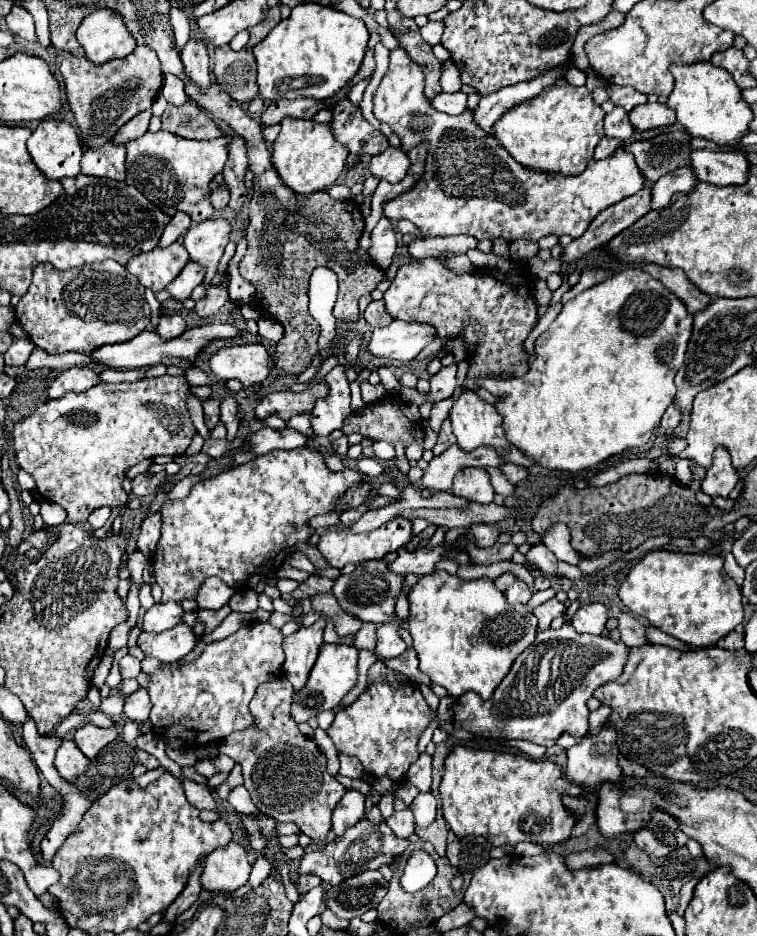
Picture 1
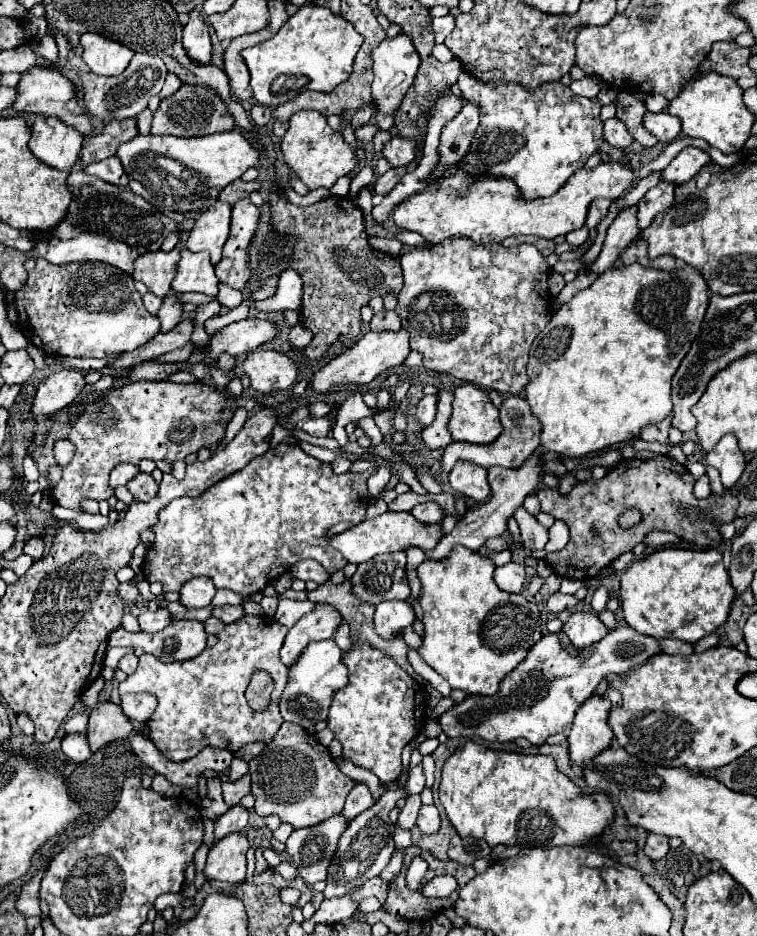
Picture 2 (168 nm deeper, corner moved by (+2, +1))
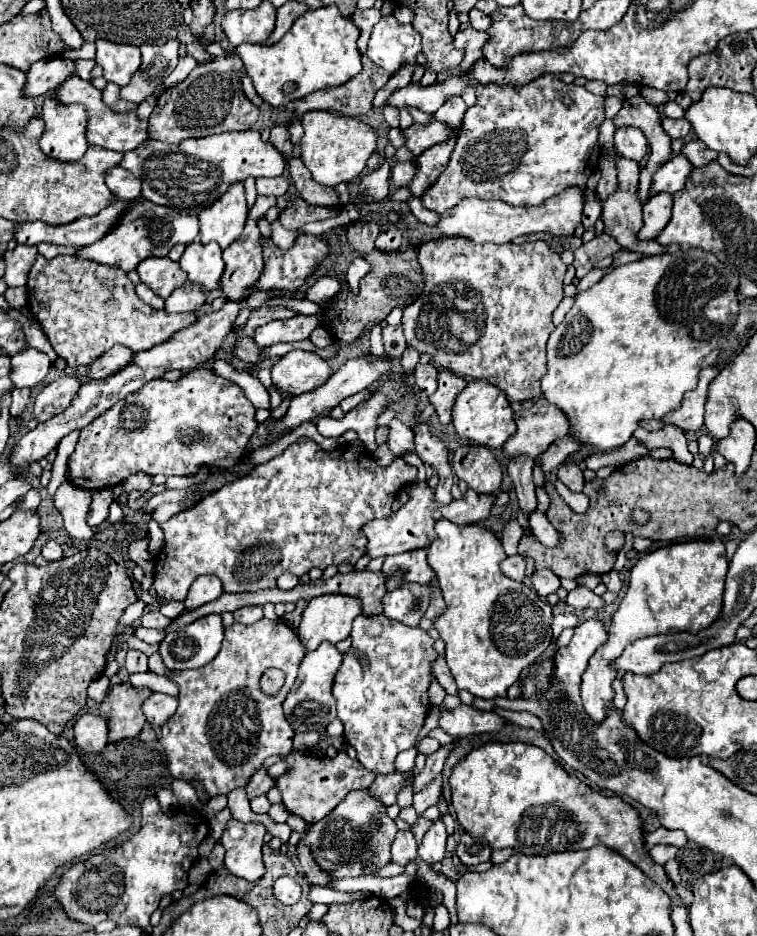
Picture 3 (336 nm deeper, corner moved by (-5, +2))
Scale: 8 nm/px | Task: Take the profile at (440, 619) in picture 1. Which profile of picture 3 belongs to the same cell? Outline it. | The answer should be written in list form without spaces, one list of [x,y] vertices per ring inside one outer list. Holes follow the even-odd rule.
[[[438,520],[438,522],[436,522],[436,534],[438,534],[438,538],[432,542],[432,546],[430,546],[430,550],[428,550],[428,564],[430,564],[430,568],[436,572],[438,584],[440,584],[440,588],[442,588],[442,596],[444,596],[444,600],[446,600],[446,610],[434,620],[434,628],[440,632],[440,638],[446,642],[446,662],[448,662],[448,668],[450,668],[450,672],[452,672],[452,676],[454,676],[458,688],[460,688],[460,690],[468,690],[472,696],[480,696],[480,698],[488,698],[488,700],[492,700],[494,696],[506,696],[506,690],[508,690],[514,682],[518,682],[522,670],[528,668],[532,662],[536,662],[536,660],[542,656],[542,652],[552,644],[552,628],[550,628],[550,624],[552,624],[552,608],[550,608],[550,604],[548,604],[542,596],[538,596],[530,586],[526,586],[524,582],[514,582],[514,580],[506,578],[506,576],[500,572],[500,562],[506,558],[506,554],[504,554],[504,548],[502,548],[500,540],[498,540],[490,530],[480,528],[480,526],[466,526],[466,528],[460,528],[460,526],[456,526],[456,524],[448,522],[448,520]]]

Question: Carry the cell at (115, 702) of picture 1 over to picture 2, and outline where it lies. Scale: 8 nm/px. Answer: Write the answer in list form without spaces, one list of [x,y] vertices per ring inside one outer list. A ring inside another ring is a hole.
[[[267,615],[249,617],[231,625],[211,617],[205,623],[205,631],[219,639],[213,647],[207,647],[195,659],[183,663],[161,663],[153,655],[141,655],[139,667],[123,683],[119,693],[153,693],[159,701],[153,717],[147,721],[149,739],[169,761],[187,761],[195,757],[203,747],[225,749],[229,753],[239,751],[247,743],[261,741],[269,745],[279,731],[283,717],[279,715],[279,697],[287,685],[287,667],[279,659],[279,649],[285,641],[287,627],[273,621]],[[263,669],[273,677],[275,689],[271,703],[263,711],[253,711],[245,701],[245,689],[253,671]]]

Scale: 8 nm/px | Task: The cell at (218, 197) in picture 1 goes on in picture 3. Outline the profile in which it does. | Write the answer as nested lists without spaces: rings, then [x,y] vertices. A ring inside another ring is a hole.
[[[256,178],[256,190],[260,196],[282,196],[288,190],[288,182],[280,178]]]

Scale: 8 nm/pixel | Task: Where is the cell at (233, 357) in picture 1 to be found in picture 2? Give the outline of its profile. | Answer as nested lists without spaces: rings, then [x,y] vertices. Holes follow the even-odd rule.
[[[255,349],[249,353],[243,369],[251,377],[251,387],[261,393],[289,389],[299,377],[297,365],[287,355],[267,349]]]

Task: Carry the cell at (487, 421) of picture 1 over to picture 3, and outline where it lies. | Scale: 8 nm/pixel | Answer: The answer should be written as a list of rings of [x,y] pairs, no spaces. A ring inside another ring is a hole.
[[[470,380],[468,386],[458,394],[452,408],[452,424],[458,436],[472,440],[474,444],[486,446],[490,450],[500,448],[506,442],[506,438],[510,438],[516,432],[516,424],[512,416],[514,410],[510,408],[506,394],[486,380]]]

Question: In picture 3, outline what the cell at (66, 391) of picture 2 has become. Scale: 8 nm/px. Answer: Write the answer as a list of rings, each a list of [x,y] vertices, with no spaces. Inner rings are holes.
[[[62,376],[48,386],[44,386],[34,400],[34,416],[38,422],[50,420],[52,416],[64,412],[68,404],[72,404],[72,396],[76,396],[76,388],[80,388],[80,380],[76,376]]]

